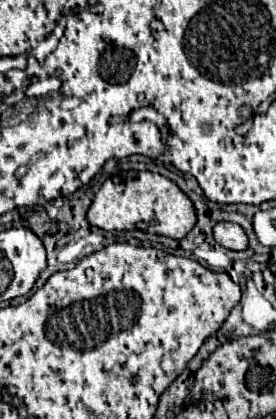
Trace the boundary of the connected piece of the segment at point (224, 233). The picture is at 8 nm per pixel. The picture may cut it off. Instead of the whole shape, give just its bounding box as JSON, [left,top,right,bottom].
[213,222,247,250]

